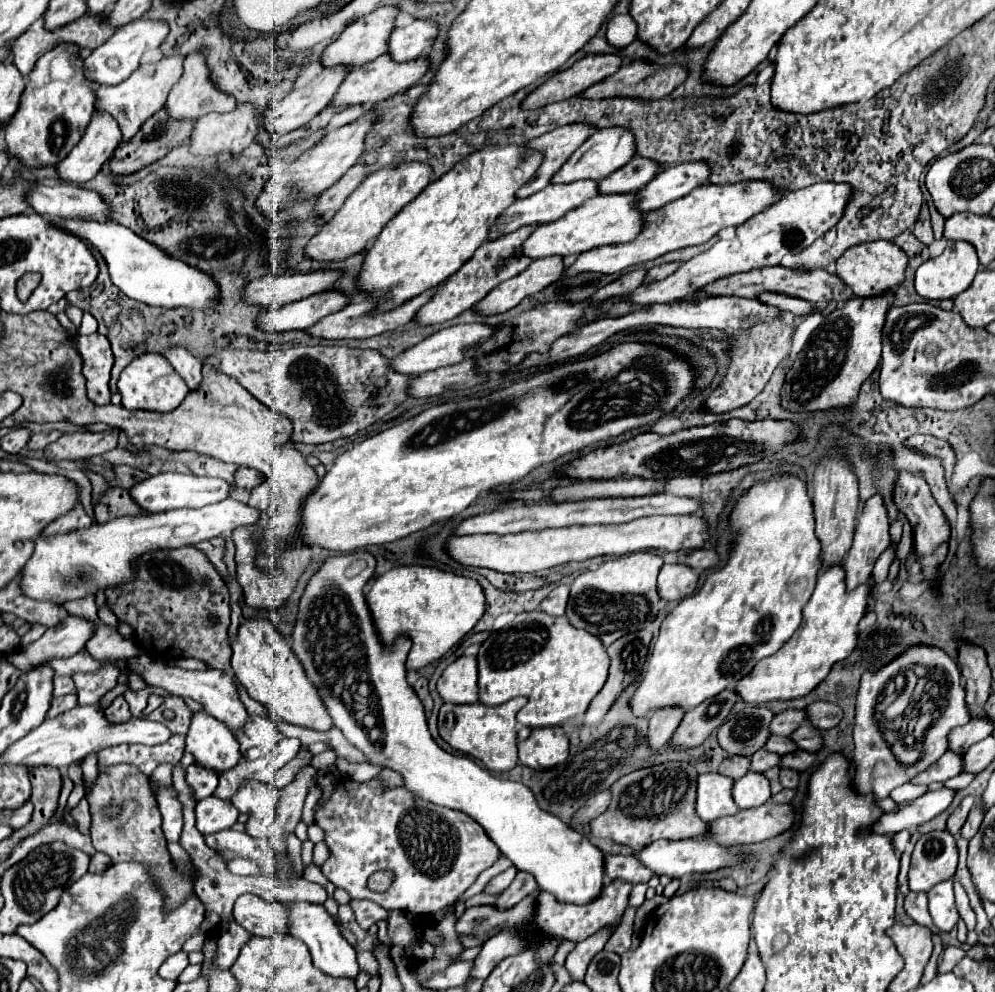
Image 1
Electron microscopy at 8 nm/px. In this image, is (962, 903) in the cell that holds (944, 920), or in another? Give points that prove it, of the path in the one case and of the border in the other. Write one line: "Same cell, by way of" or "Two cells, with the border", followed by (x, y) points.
Two cells, with the border (953, 881), (955, 902), (960, 918)

